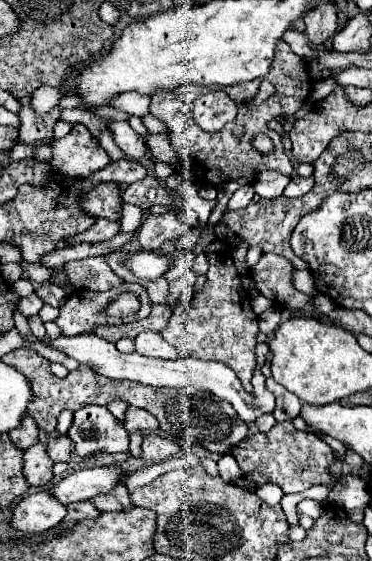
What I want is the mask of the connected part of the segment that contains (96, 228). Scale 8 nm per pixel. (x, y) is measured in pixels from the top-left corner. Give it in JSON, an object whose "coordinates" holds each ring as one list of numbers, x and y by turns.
{"coordinates":[[96,219,96,223,82,231,82,233,76,233,74,237,68,237,70,241,66,241,70,247,74,245,80,245,80,243,96,243,96,241,106,241,106,239,112,239,116,233,118,233,118,225,116,221,106,221,106,219]]}

